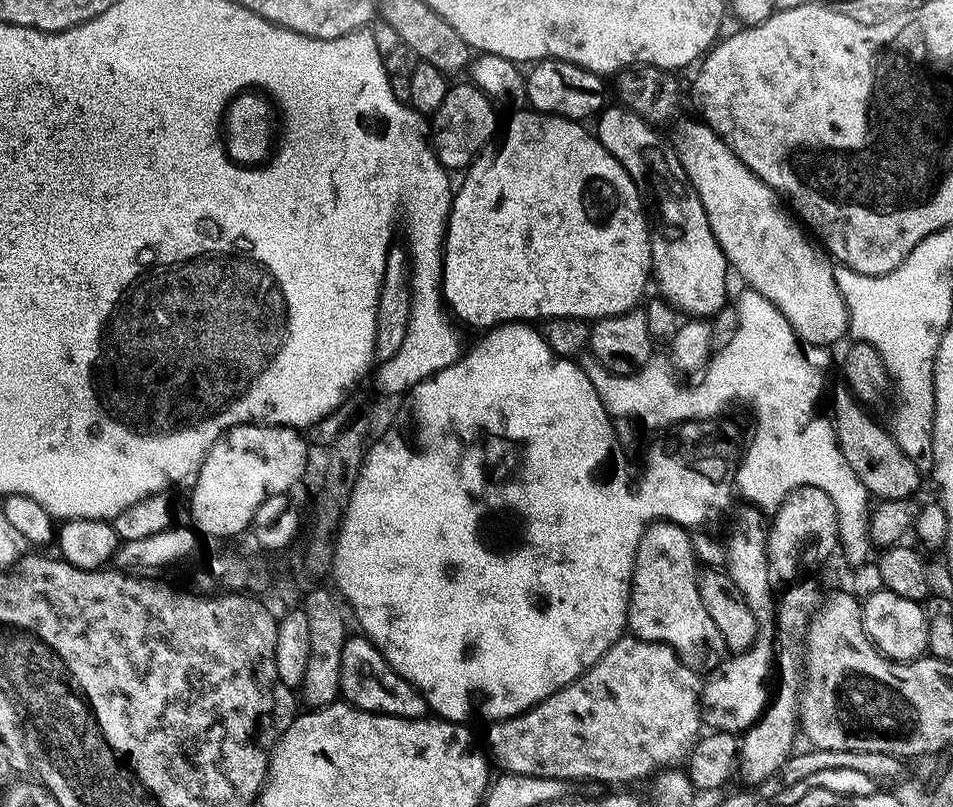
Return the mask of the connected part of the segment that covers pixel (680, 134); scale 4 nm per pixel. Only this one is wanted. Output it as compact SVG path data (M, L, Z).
M696 118L683 120L670 143L706 210L710 230L718 238L731 271L773 304L805 345L824 350L827 344L847 337L848 307L838 290L833 261L794 222L779 195L740 161L713 128Z

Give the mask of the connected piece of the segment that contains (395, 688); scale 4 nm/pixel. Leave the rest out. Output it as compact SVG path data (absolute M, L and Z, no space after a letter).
M367 638L349 639L342 654L340 695L358 712L372 712L375 716L393 716L399 720L423 720L430 709L423 696L386 662L386 658Z

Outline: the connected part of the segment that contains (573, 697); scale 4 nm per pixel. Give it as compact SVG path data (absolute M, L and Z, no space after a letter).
M621 638L616 644L613 644L605 656L596 663L589 672L584 673L579 680L563 688L561 692L545 700L543 704L530 709L529 712L523 712L520 716L514 716L510 720L501 720L493 723L488 732L488 744L492 747L491 755L500 759L500 764L509 773L516 773L520 776L536 776L538 779L558 779L567 782L574 780L598 780L604 784L632 784L635 780L644 780L651 774L655 768L657 770L668 770L679 760L687 761L691 757L693 748L696 747L701 739L700 732L700 708L702 712L702 697L705 695L706 688L702 683L701 673L686 666L681 660L680 655L668 644L655 644L635 638Z

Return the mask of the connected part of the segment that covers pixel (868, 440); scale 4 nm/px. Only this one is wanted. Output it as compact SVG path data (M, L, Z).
M840 386L836 397L832 400L830 414L834 419L836 436L839 438L840 449L846 462L850 462L850 470L854 470L854 474L858 474L858 482L862 482L862 486L866 486L869 497L880 502L912 500L922 483L918 467L903 452L893 433L887 427L884 429L868 412L871 411L857 400L851 390Z

